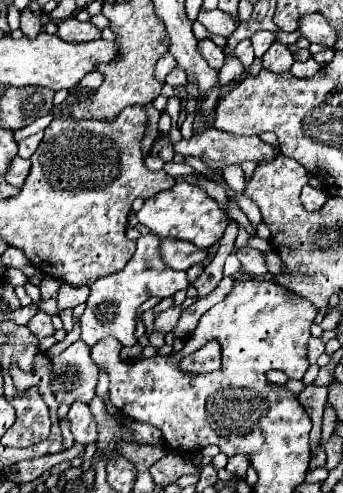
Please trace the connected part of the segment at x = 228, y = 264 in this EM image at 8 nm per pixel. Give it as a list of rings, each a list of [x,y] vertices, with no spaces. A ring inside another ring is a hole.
[[[229,255],[227,257],[227,261],[225,261],[225,269],[223,269],[223,273],[225,275],[245,275],[245,277],[249,277],[249,279],[253,279],[253,275],[247,275],[243,269],[241,269],[241,263],[239,263],[239,259],[237,259],[237,255]]]

